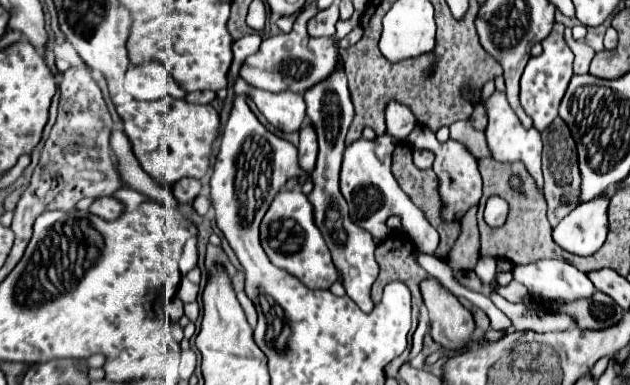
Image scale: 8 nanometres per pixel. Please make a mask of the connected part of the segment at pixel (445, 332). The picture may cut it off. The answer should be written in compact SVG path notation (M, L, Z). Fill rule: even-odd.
M426 279L420 285L424 305L430 315L430 337L448 347L460 349L470 339L474 339L474 319L472 313L436 279Z

